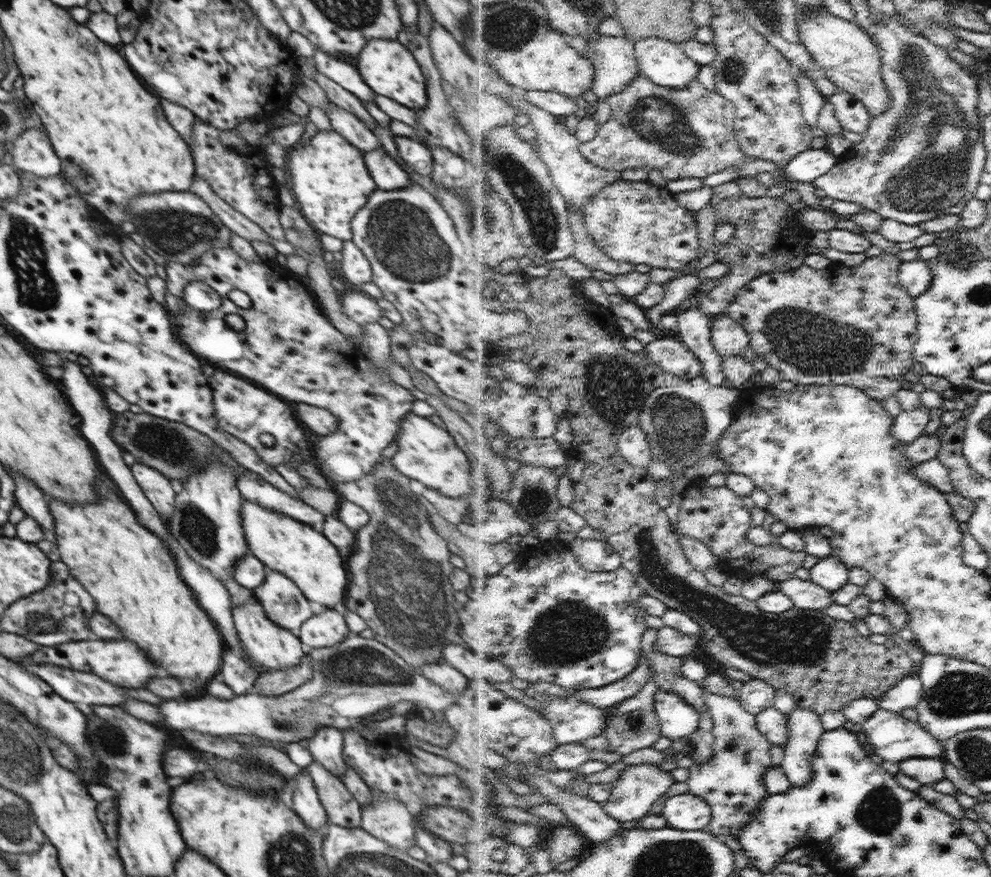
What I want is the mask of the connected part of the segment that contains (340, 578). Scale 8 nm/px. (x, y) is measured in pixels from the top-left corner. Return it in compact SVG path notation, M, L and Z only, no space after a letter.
M242 499L240 524L250 554L268 569L293 580L309 602L318 602L326 608L333 608L338 602L345 600L348 576L344 570L344 562L337 548L320 532L301 521L264 509L246 499Z

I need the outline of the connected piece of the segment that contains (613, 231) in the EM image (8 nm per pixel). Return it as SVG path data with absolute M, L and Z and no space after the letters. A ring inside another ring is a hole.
M617 180L608 186L584 208L586 228L596 246L602 248L610 257L620 262L647 264L652 268L682 270L700 259L706 250L701 243L701 225L697 213L677 199L666 186L656 186L652 182Z

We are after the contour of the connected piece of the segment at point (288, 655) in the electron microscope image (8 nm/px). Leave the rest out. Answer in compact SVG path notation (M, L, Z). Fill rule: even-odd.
M257 599L248 604L239 604L231 610L236 633L243 650L254 662L265 666L266 670L284 670L296 667L305 656L301 641L292 632L276 625L264 612L263 606Z

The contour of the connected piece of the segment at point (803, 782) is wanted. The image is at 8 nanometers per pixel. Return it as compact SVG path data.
M797 706L788 718L790 741L785 746L787 753L781 765L794 787L808 786L814 779L816 755L827 730L821 715L810 708Z

